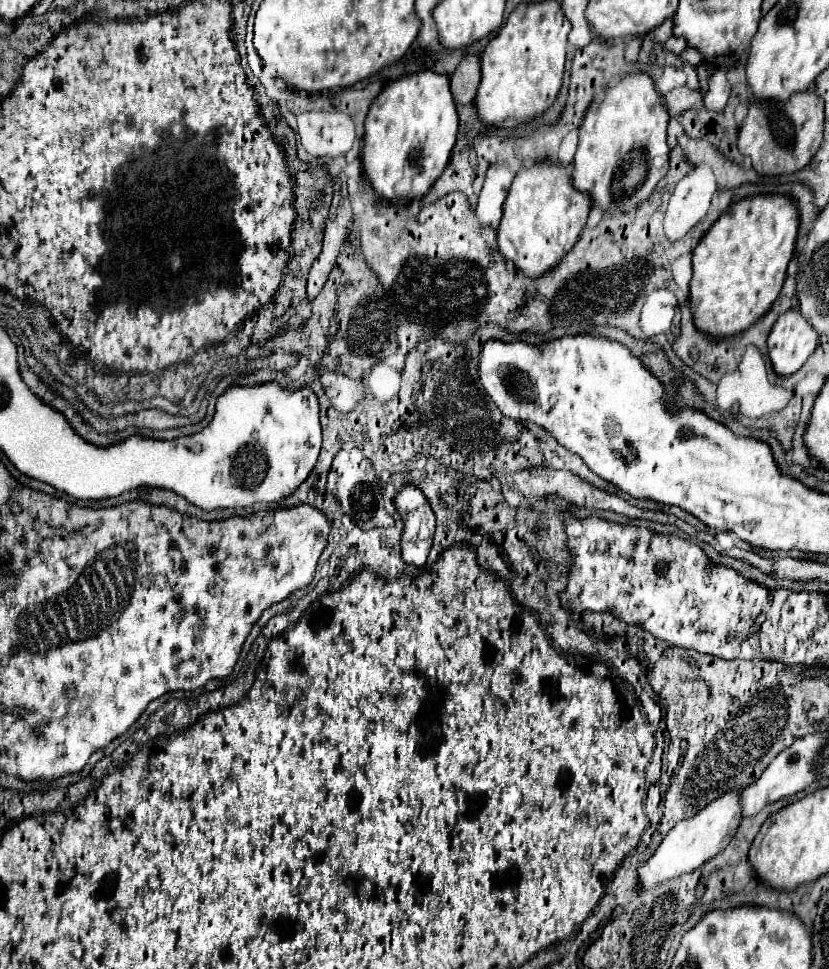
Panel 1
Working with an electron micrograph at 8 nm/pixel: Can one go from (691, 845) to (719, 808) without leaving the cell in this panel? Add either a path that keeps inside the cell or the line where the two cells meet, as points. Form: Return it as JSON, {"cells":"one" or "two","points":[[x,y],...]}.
{"cells":"one","points":[[708,833]]}

